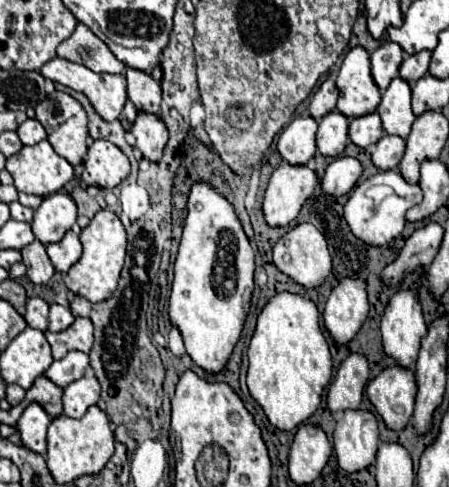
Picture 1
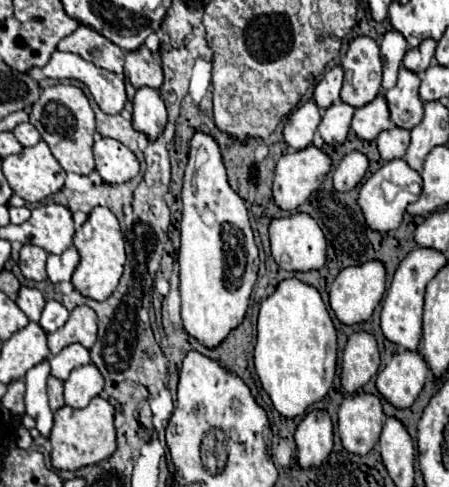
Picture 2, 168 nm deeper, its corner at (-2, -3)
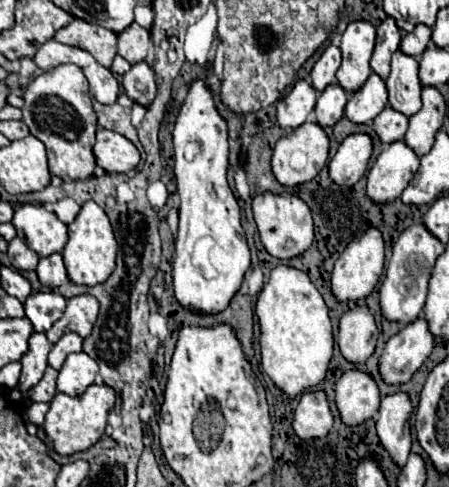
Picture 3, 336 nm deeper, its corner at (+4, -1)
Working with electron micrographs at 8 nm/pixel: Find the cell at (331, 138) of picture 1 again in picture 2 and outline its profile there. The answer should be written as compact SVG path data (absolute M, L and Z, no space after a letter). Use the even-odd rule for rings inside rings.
M341 100L331 104L329 108L325 108L321 124L319 124L319 132L327 144L337 146L337 144L345 142L349 126L351 126L353 112L355 112L355 108L341 102Z

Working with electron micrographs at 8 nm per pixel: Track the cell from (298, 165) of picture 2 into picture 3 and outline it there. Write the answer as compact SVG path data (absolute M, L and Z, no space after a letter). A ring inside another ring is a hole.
M307 122L307 124L299 126L297 130L289 132L287 136L283 136L275 144L271 166L273 166L273 174L275 174L277 182L285 188L293 188L293 186L313 180L321 172L321 168L325 166L327 158L329 158L329 138L327 138L325 130L319 124Z

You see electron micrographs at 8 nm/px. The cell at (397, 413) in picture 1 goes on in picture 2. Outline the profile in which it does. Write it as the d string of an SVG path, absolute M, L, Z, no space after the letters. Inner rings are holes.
M401 350L377 374L379 392L397 408L409 408L429 376L429 366L419 350Z

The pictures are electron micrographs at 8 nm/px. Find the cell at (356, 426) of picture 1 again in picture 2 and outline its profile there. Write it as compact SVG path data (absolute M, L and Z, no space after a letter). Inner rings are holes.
M363 390L345 394L339 408L339 434L349 452L367 454L377 442L383 428L381 400Z

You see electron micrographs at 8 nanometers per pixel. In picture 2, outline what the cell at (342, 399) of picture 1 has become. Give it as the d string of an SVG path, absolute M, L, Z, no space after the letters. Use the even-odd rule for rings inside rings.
M353 332L343 348L341 392L357 392L379 368L377 340L369 332Z

